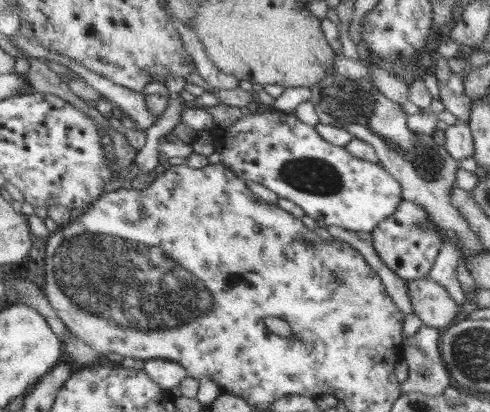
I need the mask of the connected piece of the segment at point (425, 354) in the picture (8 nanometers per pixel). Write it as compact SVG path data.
M425 324L419 327L415 335L402 339L402 358L406 360L409 372L407 380L399 383L401 391L419 391L425 395L441 395L453 381L443 365L439 353L439 330Z

